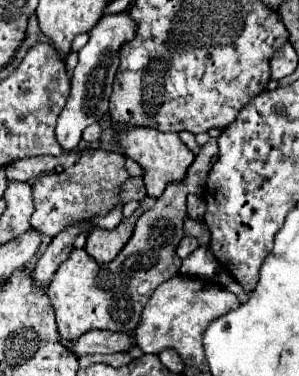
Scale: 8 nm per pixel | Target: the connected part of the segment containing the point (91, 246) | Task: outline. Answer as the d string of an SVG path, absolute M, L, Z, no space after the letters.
M138 213L124 219L114 231L92 229L92 233L88 235L88 243L84 247L86 253L92 255L96 259L96 263L100 263L100 265L110 263L122 251L122 247L128 243L128 239L132 237L136 221L138 221Z

